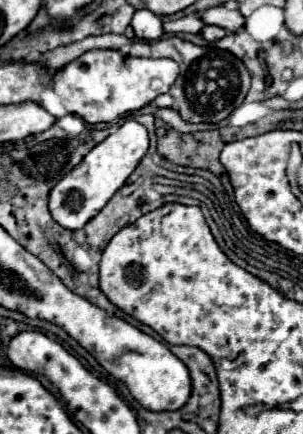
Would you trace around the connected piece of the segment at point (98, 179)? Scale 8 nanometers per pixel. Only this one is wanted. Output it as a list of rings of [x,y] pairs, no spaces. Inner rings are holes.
[[[127,120],[117,132],[99,142],[49,194],[49,210],[55,222],[67,230],[81,230],[91,218],[95,218],[113,194],[125,184],[139,160],[147,154],[149,136],[145,126],[135,120]]]

